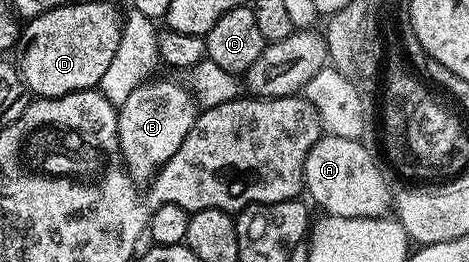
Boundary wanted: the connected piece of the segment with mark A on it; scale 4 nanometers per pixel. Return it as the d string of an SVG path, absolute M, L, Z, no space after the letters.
M327 134L317 139L309 148L303 161L303 184L306 193L311 193L310 201L315 201L323 209L324 215L333 218L377 218L386 211L383 210L386 206L388 209L392 205L392 191L387 191L387 186L383 183L383 174L379 171L374 156L363 145L362 141L354 142L341 136Z

